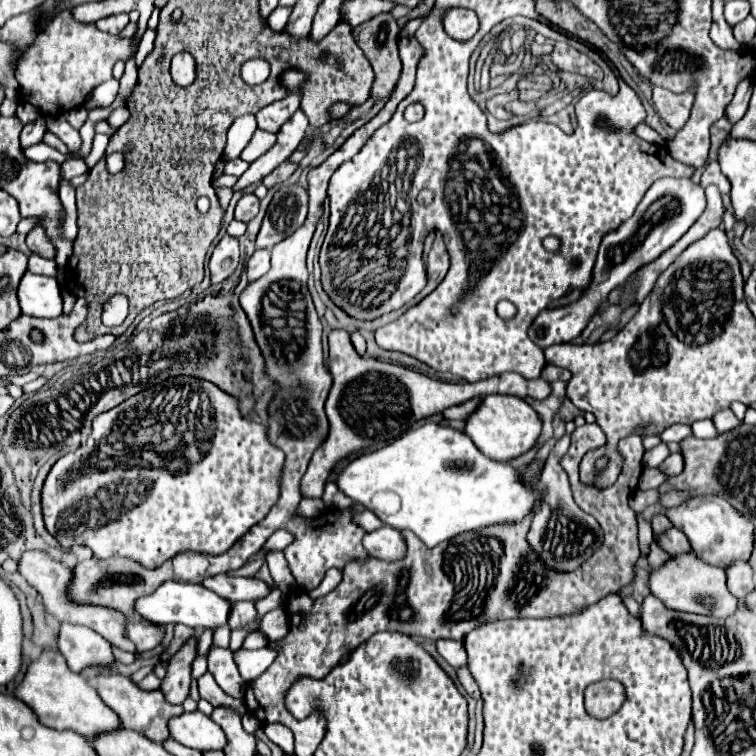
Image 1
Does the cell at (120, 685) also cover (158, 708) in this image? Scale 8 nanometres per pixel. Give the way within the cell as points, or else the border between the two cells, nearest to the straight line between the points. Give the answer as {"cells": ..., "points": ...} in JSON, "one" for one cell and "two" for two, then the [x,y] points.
{"cells":"one","points":[[134,701],[146,711]]}

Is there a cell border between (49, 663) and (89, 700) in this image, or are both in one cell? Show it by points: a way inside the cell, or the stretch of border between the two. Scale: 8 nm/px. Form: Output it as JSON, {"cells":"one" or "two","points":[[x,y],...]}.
{"cells":"one","points":[[62,689]]}

